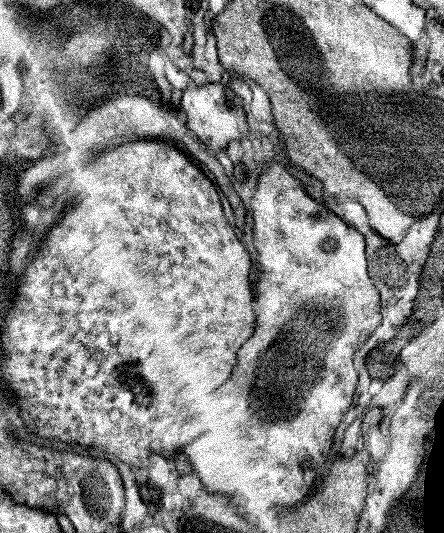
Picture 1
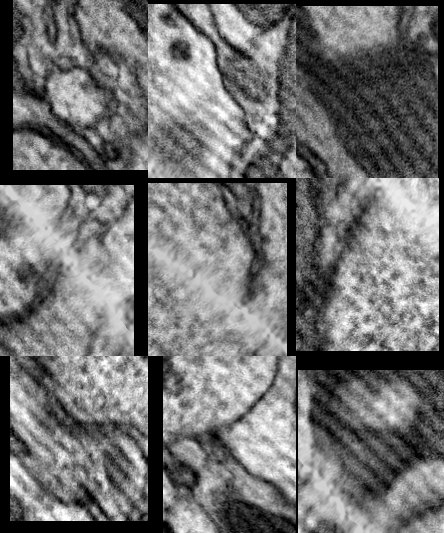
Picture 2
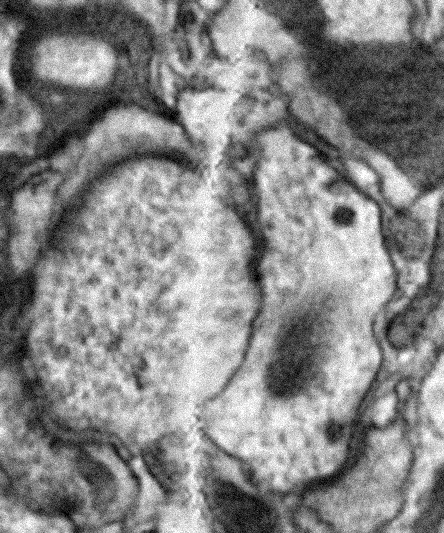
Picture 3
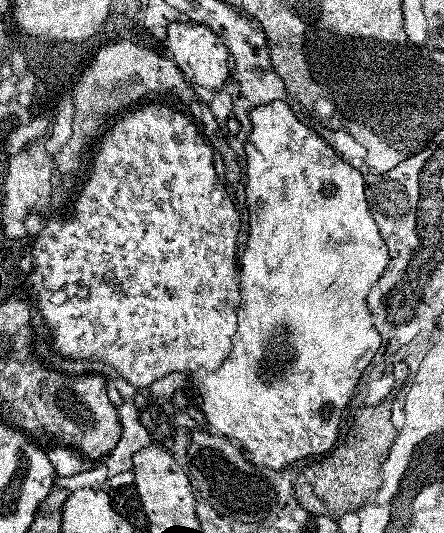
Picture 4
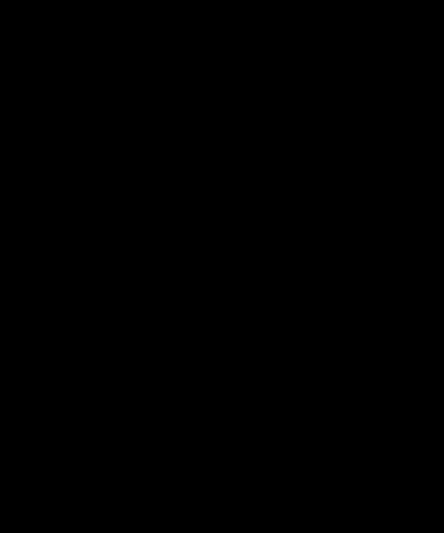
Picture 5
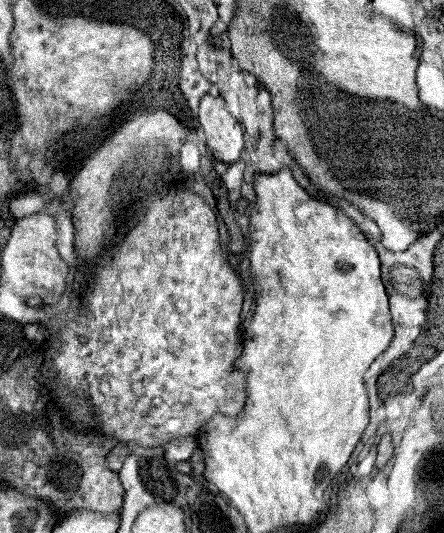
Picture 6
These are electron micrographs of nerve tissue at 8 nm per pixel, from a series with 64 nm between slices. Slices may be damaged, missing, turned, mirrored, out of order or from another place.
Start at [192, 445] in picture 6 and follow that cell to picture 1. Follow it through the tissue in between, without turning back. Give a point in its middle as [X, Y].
[163, 476]

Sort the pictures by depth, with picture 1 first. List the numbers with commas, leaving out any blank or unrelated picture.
1, 2, 3, 4, 6

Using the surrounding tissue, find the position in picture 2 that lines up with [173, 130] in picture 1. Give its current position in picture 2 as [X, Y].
[37, 117]

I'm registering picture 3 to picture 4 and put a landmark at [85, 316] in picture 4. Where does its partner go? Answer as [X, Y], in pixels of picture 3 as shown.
[86, 375]

